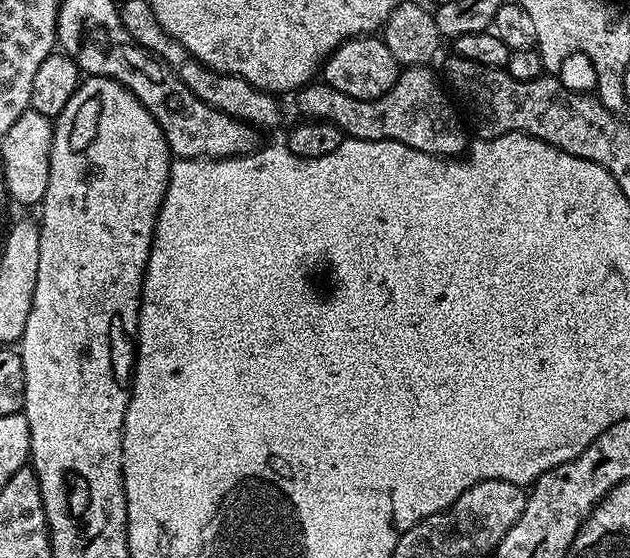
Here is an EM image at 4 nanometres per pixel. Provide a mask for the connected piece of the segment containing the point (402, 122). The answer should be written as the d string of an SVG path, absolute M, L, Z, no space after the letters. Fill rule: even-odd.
M410 66L402 69L395 84L375 100L356 100L355 97L331 88L324 82L309 83L296 93L295 98L302 117L333 123L344 131L348 138L391 139L437 157L456 157L466 151L469 134L466 127L461 125L452 99L438 80L438 73L436 76L432 70L429 66Z

